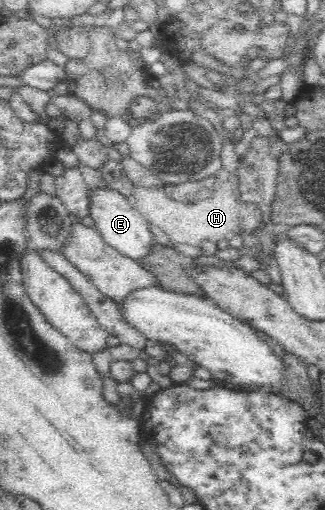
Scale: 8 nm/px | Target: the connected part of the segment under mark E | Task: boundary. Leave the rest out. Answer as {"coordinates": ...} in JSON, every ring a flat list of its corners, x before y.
{"coordinates":[[99,184,98,187,87,187,86,198,88,198,88,216,94,221,94,230,100,234,102,241,110,247,117,249,122,255,130,259,140,259,148,253,148,247,152,245,152,232,148,228,148,222,144,216,135,208,131,198,122,195,107,184]]}

